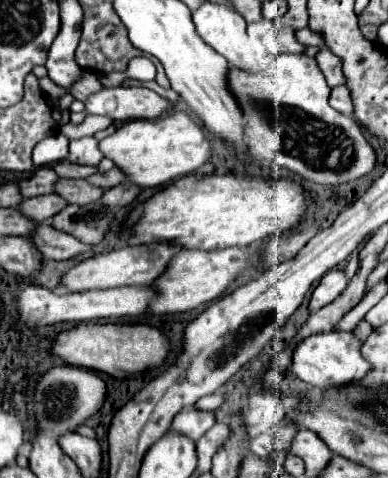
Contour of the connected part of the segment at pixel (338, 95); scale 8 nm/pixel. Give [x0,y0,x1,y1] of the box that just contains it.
[329,86,353,114]

